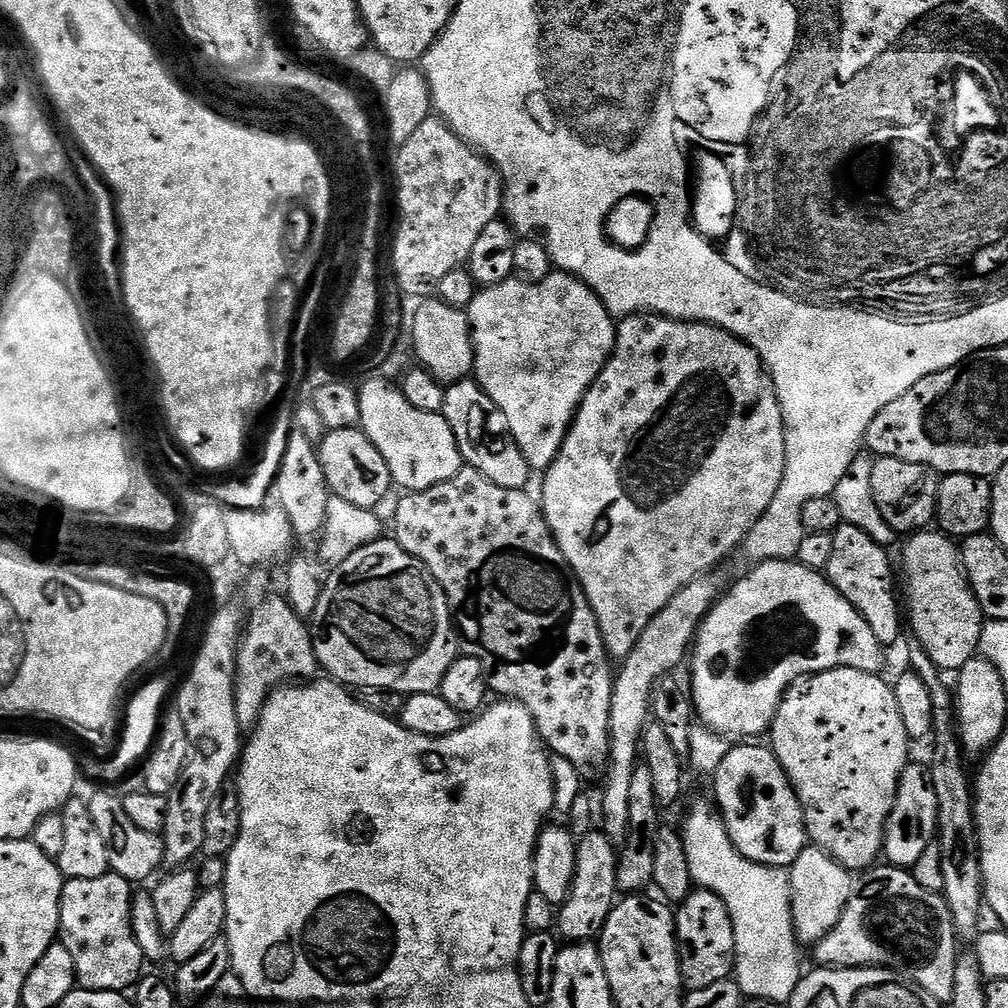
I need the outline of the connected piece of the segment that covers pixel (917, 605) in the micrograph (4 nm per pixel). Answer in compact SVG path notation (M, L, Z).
M921 530L915 534L909 535L907 537L908 545L904 548L904 580L902 576L902 584L908 587L908 604L906 600L906 616L912 619L912 632L914 635L915 643L921 644L926 650L926 654L935 662L936 667L940 669L941 673L951 674L959 673L962 666L966 666L966 662L970 662L978 655L980 651L980 639L982 638L982 630L984 629L986 623L986 617L984 611L980 608L979 602L976 600L976 596L972 593L972 588L968 585L968 577L965 576L962 567L962 552L959 547L956 548L951 539L945 533L939 530Z

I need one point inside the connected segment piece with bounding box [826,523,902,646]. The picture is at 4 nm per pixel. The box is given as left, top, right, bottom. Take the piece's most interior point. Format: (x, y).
(860, 569)

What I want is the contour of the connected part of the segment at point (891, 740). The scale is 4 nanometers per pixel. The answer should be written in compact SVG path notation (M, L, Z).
M835 668L829 672L817 672L807 683L793 684L788 689L788 693L784 695L784 701L778 706L778 714L774 718L770 729L772 753L776 755L780 765L784 767L784 773L787 774L797 798L800 799L809 841L826 854L833 856L843 868L848 869L853 874L860 874L865 870L871 869L881 859L884 850L884 827L888 821L890 810L894 806L900 775L904 767L910 762L910 756L908 756L910 741L906 734L906 726L902 723L902 710L898 710L896 690L889 681L887 684L883 680L884 678L883 675L874 672L850 670L849 668Z

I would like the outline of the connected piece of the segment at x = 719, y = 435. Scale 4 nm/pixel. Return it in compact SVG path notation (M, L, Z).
M655 314L626 316L619 321L616 350L602 374L585 394L558 458L543 473L544 489L538 492L548 529L552 531L552 537L571 566L572 573L580 580L582 590L596 615L602 642L613 661L623 662L627 659L650 622L654 622L666 604L687 584L719 569L723 565L720 563L735 548L739 549L743 545L750 530L754 530L758 518L762 518L770 502L774 502L774 494L778 494L778 486L782 486L784 481L785 470L786 434L776 388L760 356L751 346L712 324L689 324L687 320L672 320L669 316Z

